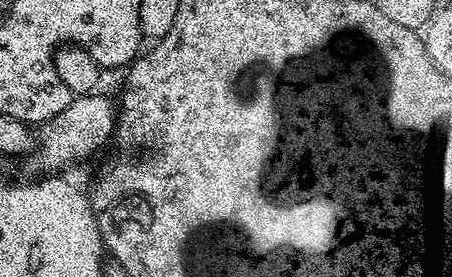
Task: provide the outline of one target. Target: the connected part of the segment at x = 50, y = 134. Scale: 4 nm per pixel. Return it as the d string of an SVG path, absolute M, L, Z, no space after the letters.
M93 92L82 97L71 97L68 108L52 120L41 123L37 127L38 148L29 155L28 162L38 176L54 176L65 166L70 166L73 162L78 162L81 158L86 158L89 154L94 154L106 141L115 135L116 114L112 109L106 107L106 98L101 92Z

